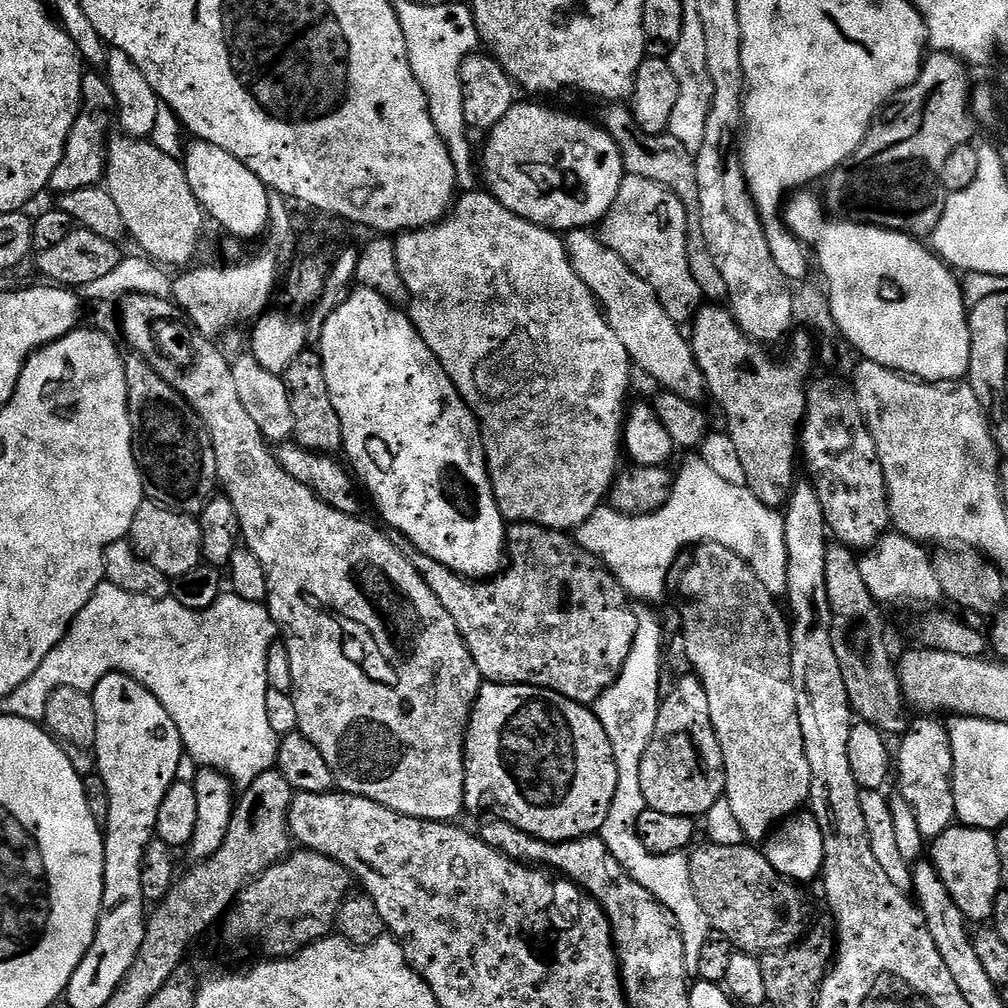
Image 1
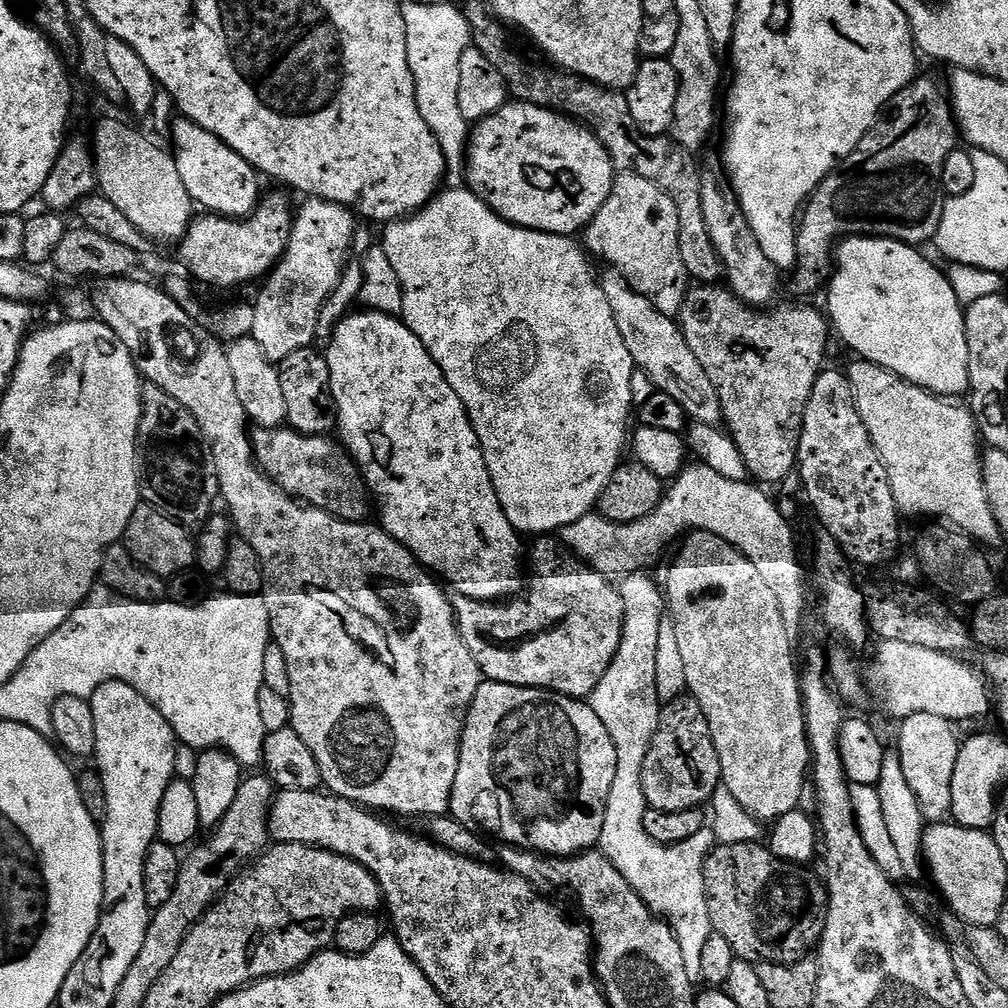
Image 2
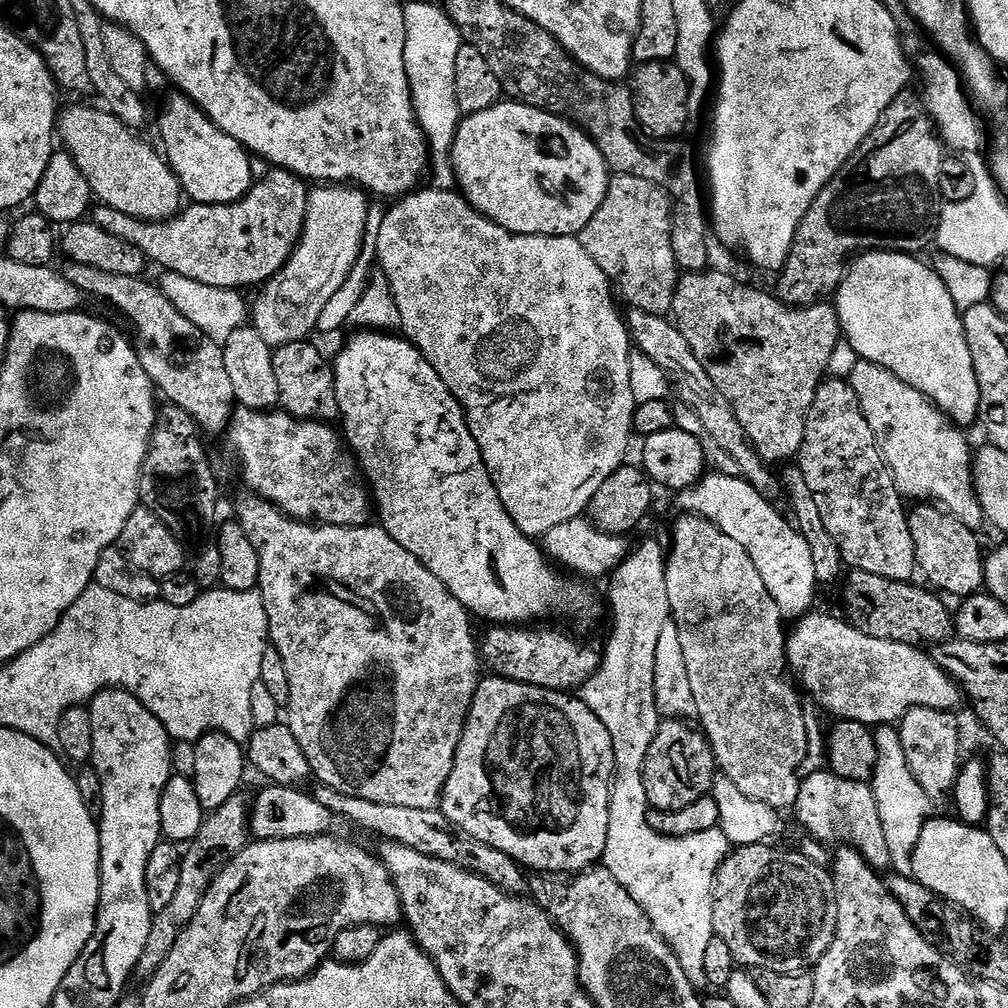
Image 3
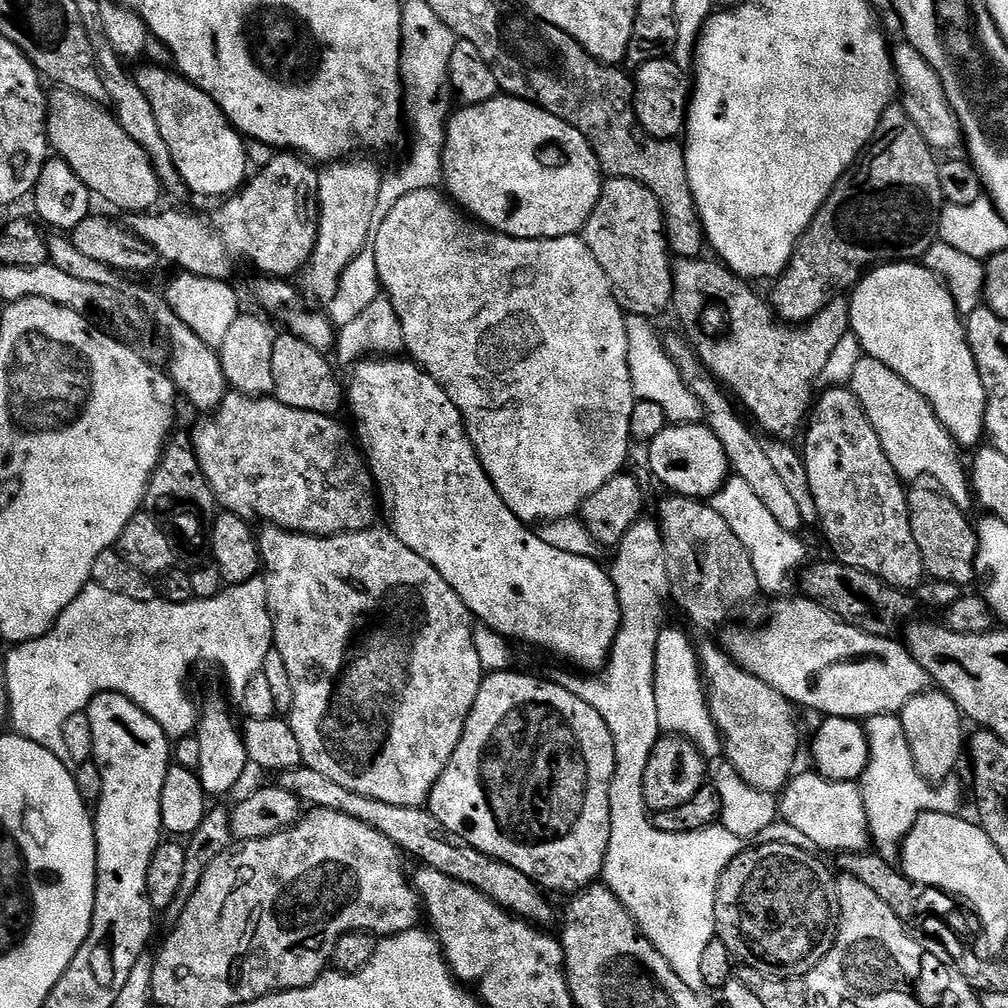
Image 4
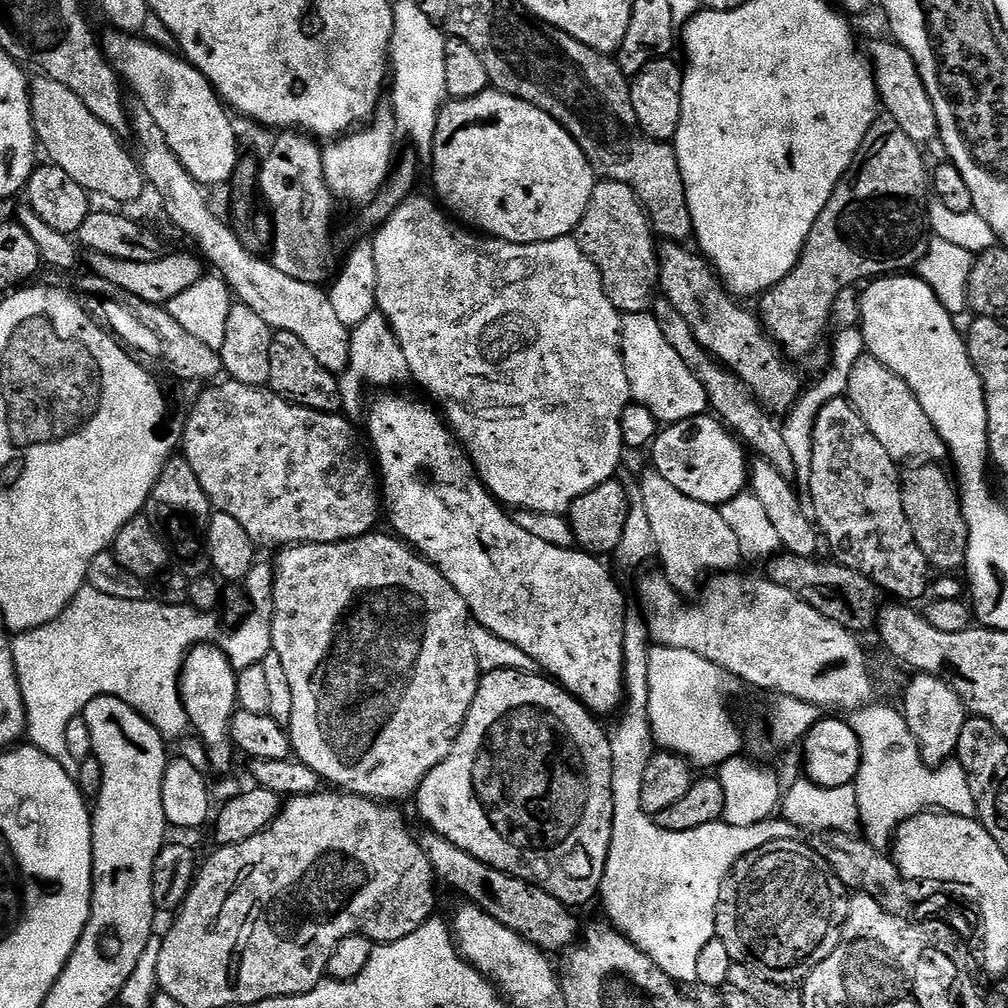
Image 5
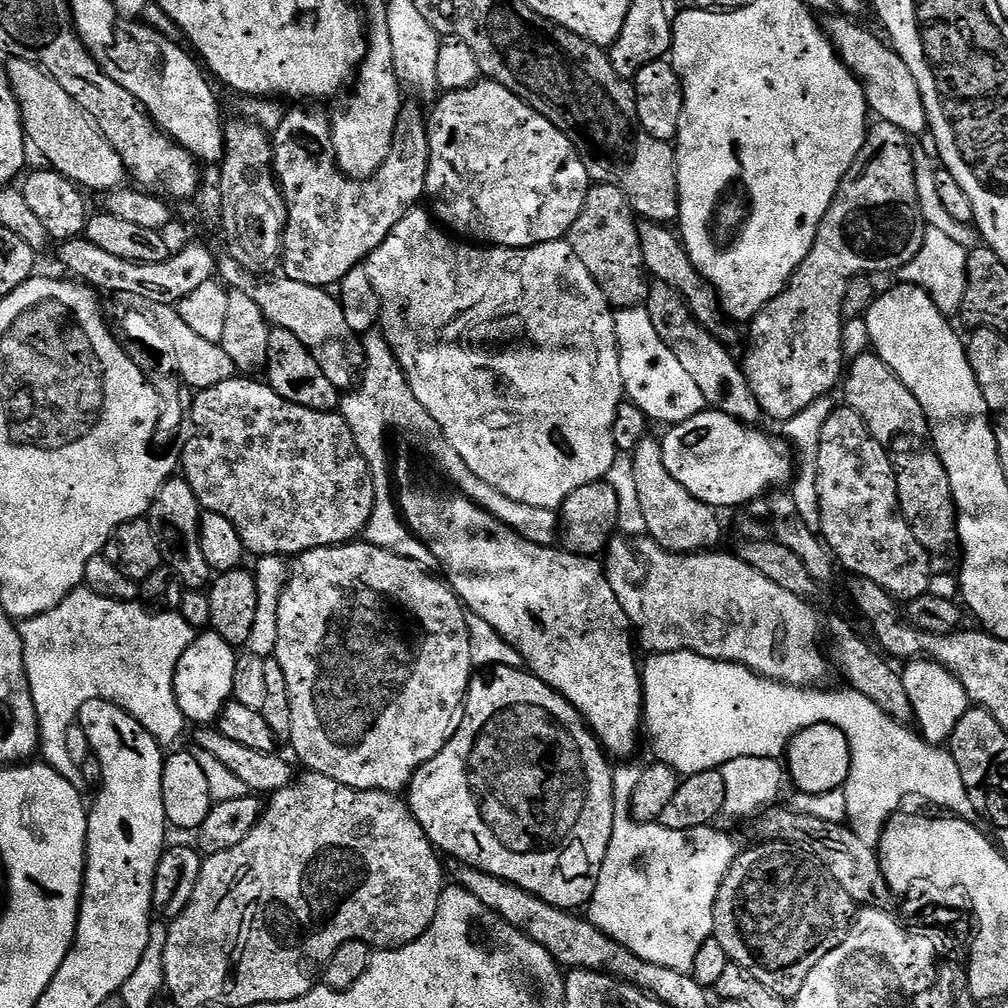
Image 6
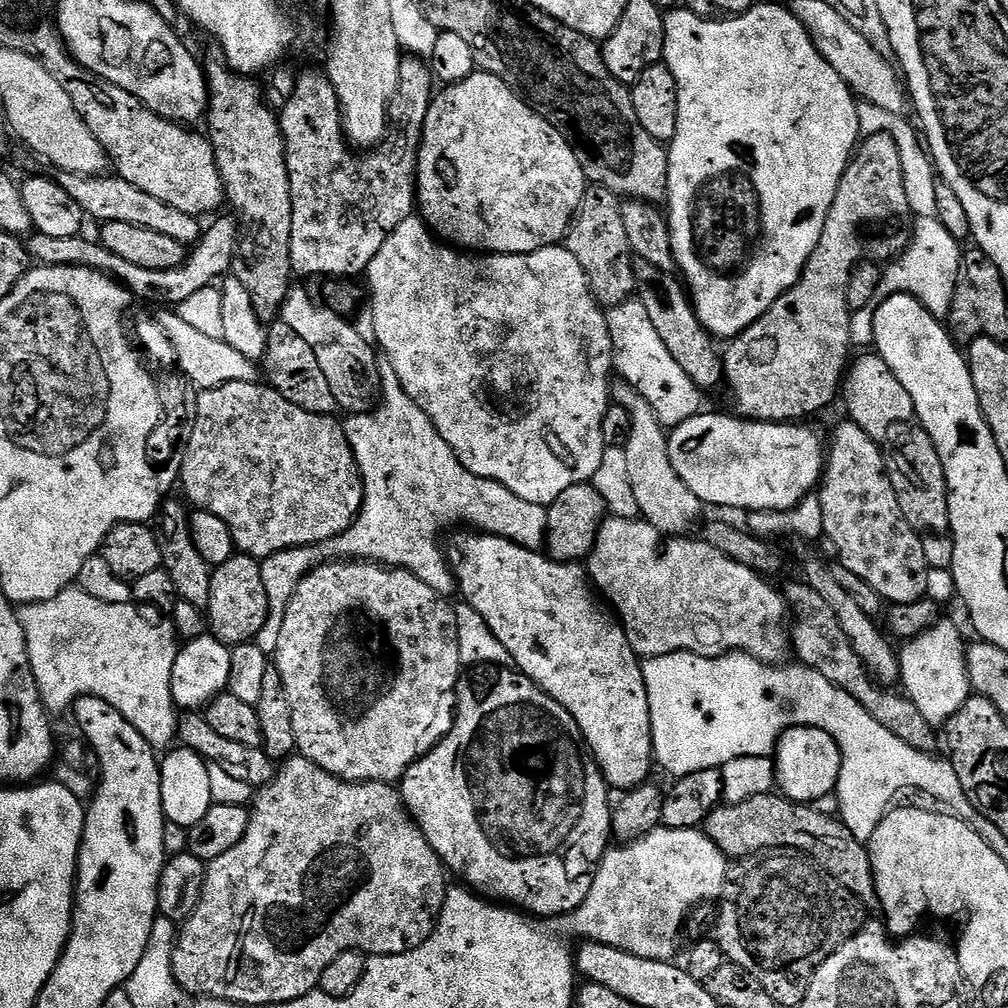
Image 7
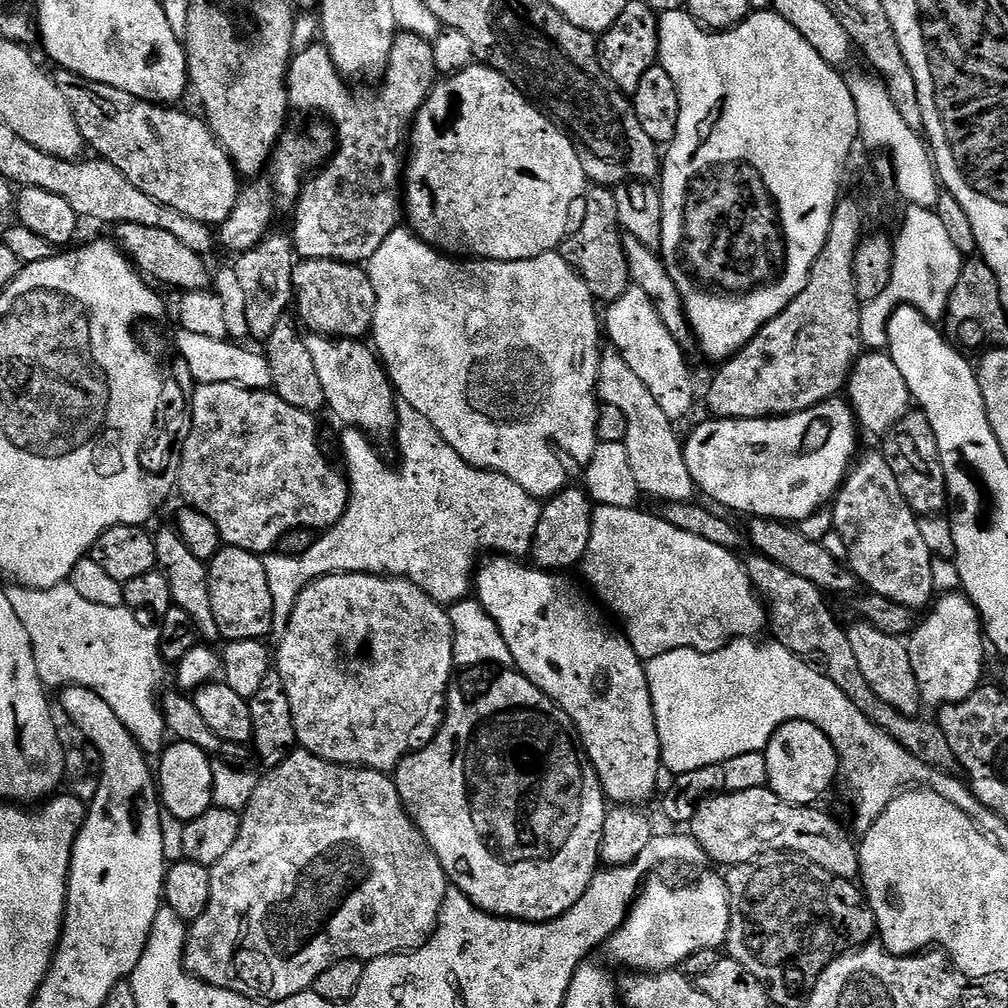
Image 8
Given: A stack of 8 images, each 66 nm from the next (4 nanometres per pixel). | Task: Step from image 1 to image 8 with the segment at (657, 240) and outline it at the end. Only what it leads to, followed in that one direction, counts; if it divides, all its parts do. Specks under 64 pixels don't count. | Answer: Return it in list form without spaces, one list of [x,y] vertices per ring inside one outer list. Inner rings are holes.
[[[608,186],[589,187],[582,201],[583,208],[585,216],[581,218],[580,225],[569,231],[567,240],[558,251],[586,282],[593,300],[611,302],[619,299],[630,287],[615,191]]]

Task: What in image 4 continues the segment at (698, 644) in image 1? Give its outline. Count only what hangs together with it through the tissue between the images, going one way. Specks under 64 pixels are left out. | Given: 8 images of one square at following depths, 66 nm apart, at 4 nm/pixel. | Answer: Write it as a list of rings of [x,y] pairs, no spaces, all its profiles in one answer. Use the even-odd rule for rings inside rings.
[[[665,495],[660,504],[658,523],[665,544],[666,566],[669,572],[671,599],[688,615],[688,620],[696,628],[708,628],[715,620],[731,614],[735,608],[748,604],[756,595],[761,595],[762,589],[754,574],[752,559],[742,542],[730,530],[726,518],[714,510],[711,503],[691,496]],[[719,643],[699,645],[698,659],[704,690],[708,693],[708,709],[720,732],[722,752],[728,763],[738,770],[740,777],[750,786],[773,794],[783,792],[794,775],[796,755],[800,752],[800,732],[796,729],[797,709],[778,690],[774,690],[774,686],[738,667]]]

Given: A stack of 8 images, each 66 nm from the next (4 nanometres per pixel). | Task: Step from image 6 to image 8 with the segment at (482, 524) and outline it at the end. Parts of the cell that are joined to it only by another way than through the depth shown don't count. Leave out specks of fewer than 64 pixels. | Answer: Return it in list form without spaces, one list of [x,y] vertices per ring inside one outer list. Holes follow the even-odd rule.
[[[499,554],[488,559],[492,560],[485,564],[483,561],[474,573],[474,596],[501,631],[513,655],[515,671],[534,682],[572,719],[605,797],[616,806],[644,806],[656,792],[662,761],[648,674],[640,656],[634,654],[623,635],[608,632],[605,613],[591,599],[580,596],[579,590],[567,584],[563,575]]]

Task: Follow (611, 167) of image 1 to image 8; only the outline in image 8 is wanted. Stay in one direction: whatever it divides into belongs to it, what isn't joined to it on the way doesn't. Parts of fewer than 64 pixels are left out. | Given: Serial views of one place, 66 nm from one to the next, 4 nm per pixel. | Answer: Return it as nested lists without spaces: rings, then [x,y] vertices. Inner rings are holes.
[[[474,62],[466,70],[441,79],[420,107],[416,121],[412,123],[410,151],[407,153],[406,167],[402,173],[402,208],[406,213],[407,227],[411,228],[421,240],[425,240],[430,247],[440,249],[441,253],[457,258],[518,262],[538,258],[542,254],[559,249],[568,238],[570,231],[568,219],[572,216],[572,207],[575,204],[577,207],[583,201],[589,184],[586,170],[582,170],[582,162],[578,162],[578,154],[574,150],[572,140],[560,129],[559,124],[549,120],[537,105],[518,91],[498,70]]]

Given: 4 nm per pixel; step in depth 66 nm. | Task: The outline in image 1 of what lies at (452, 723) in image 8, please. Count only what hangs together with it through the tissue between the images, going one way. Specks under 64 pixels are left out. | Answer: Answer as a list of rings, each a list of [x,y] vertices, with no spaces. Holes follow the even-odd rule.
[[[481,683],[476,704],[472,707],[472,719],[468,722],[468,735],[464,737],[465,805],[485,804],[488,808],[500,808],[499,819],[510,822],[510,826],[539,840],[557,844],[567,840],[577,840],[583,836],[597,835],[606,822],[606,814],[610,814],[610,802],[614,802],[614,790],[618,790],[618,766],[612,753],[610,738],[606,738],[606,730],[602,722],[598,722],[595,711],[591,707],[574,702],[562,694],[545,688],[535,688],[525,684]]]

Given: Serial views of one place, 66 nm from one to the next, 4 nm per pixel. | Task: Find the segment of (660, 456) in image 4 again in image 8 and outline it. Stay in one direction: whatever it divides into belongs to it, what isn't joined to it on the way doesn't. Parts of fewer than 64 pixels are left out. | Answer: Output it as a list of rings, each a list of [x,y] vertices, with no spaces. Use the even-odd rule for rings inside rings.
[[[840,398],[807,408],[805,412],[773,416],[766,420],[708,418],[705,424],[698,425],[689,434],[688,440],[686,436],[683,441],[684,465],[686,470],[690,470],[697,489],[705,492],[710,499],[717,500],[721,509],[749,512],[752,518],[801,522],[821,511],[840,489],[857,455],[856,432],[858,425],[851,407]]]

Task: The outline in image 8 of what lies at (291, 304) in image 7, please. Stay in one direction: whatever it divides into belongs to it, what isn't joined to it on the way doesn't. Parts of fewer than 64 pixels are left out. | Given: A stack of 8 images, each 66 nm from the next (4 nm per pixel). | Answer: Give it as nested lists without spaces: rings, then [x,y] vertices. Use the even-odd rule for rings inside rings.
[[[308,334],[304,341],[306,350],[310,350],[310,358],[314,358],[322,390],[326,390],[327,411],[332,411],[341,420],[341,425],[357,428],[373,441],[391,441],[396,431],[398,397],[379,355],[356,338]]]

